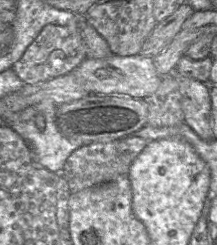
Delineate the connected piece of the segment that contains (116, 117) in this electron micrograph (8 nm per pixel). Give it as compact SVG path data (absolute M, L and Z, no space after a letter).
M87 95L56 108L56 124L60 133L81 147L94 143L116 142L147 125L148 105L144 99L124 95Z

